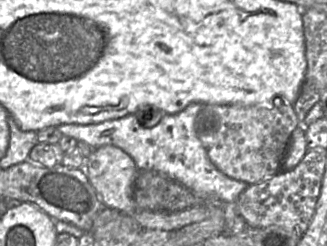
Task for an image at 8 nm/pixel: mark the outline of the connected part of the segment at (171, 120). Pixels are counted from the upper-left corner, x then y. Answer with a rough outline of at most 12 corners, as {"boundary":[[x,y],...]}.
{"boundary":[[203,104],[145,128],[135,114],[56,126],[138,170],[234,203],[248,186],[209,159],[195,132]]}

